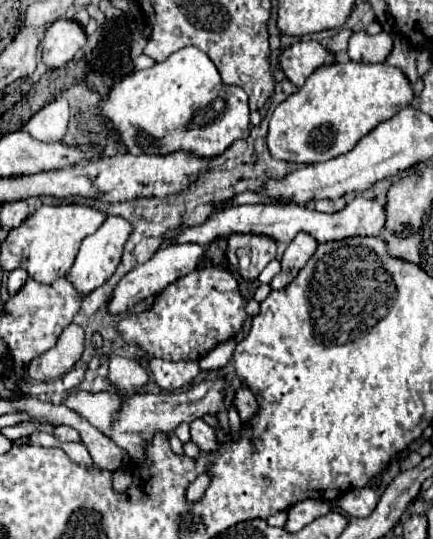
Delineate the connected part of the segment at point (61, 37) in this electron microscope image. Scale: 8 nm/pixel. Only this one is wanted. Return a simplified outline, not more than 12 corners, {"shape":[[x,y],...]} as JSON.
{"shape":[[56,20],[42,40],[42,62],[66,66],[86,44],[82,26]]}

